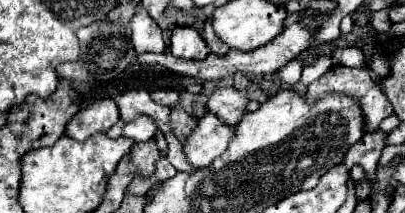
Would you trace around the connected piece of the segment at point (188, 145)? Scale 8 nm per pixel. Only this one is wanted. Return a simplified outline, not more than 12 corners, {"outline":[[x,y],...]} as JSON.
{"outline":[[205,114],[181,144],[187,162],[207,168],[227,150],[233,126]]}

